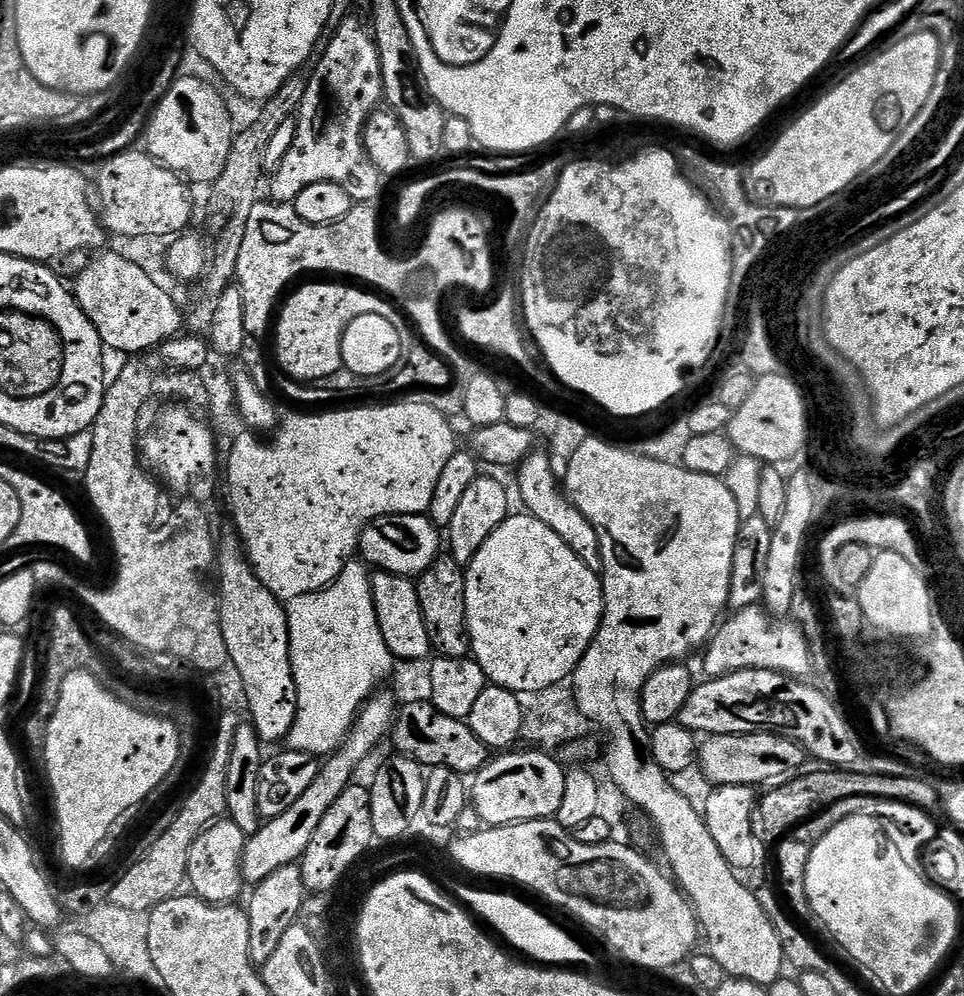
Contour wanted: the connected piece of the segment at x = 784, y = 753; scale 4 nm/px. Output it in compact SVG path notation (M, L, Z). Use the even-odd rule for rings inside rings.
M761 732L745 736L709 736L698 748L698 769L709 780L709 785L717 788L756 784L768 786L781 778L797 775L805 767L804 760L806 753L802 746L781 736Z

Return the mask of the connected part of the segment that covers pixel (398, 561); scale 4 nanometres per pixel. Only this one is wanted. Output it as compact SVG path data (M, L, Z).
M427 515L383 516L360 531L359 555L363 563L381 572L393 572L409 578L419 577L442 552L442 532Z

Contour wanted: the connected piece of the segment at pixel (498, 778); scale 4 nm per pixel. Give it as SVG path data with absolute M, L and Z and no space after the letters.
M508 750L496 754L475 773L470 784L470 804L483 818L485 825L521 824L531 820L555 817L562 806L562 794L566 791L565 765L555 755L544 750Z

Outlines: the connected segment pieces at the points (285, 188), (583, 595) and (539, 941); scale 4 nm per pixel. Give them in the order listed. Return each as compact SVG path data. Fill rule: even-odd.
M355 18L343 20L335 25L336 37L332 41L329 39L323 45L318 59L315 61L316 69L308 76L308 85L304 101L300 103L300 110L295 117L296 133L294 142L290 145L290 150L286 158L278 166L276 172L271 173L269 188L271 199L278 204L292 204L306 186L314 186L314 182L334 182L340 184L346 194L356 204L367 204L375 201L375 196L380 192L382 177L380 171L374 166L370 154L364 145L364 127L372 113L381 107L384 98L384 87L382 86L382 70L378 62L378 50L372 37L369 25L364 24Z
M527 514L509 515L508 519L502 522L502 526L498 526L498 530L494 530L494 534L490 534L486 542L482 542L482 550L478 550L478 554L474 554L474 558L466 566L464 585L468 623L466 635L471 655L478 662L478 666L482 666L482 670L495 687L505 688L517 694L530 690L546 690L555 684L564 684L576 671L578 662L584 657L590 642L596 636L596 631L600 629L600 619L604 617L604 585L601 577L594 570L590 570L590 566L586 566L586 562L582 562L582 558L578 558L578 554L574 554L574 550L570 550L570 546L566 546L566 542L562 542L562 538L558 538L558 534L550 530L550 526L546 526L546 522L538 522L538 518Z
M478 892L470 900L480 908L486 921L494 924L516 949L530 956L528 958L535 963L546 966L584 966L591 961L585 948L574 937L524 901L502 892Z

